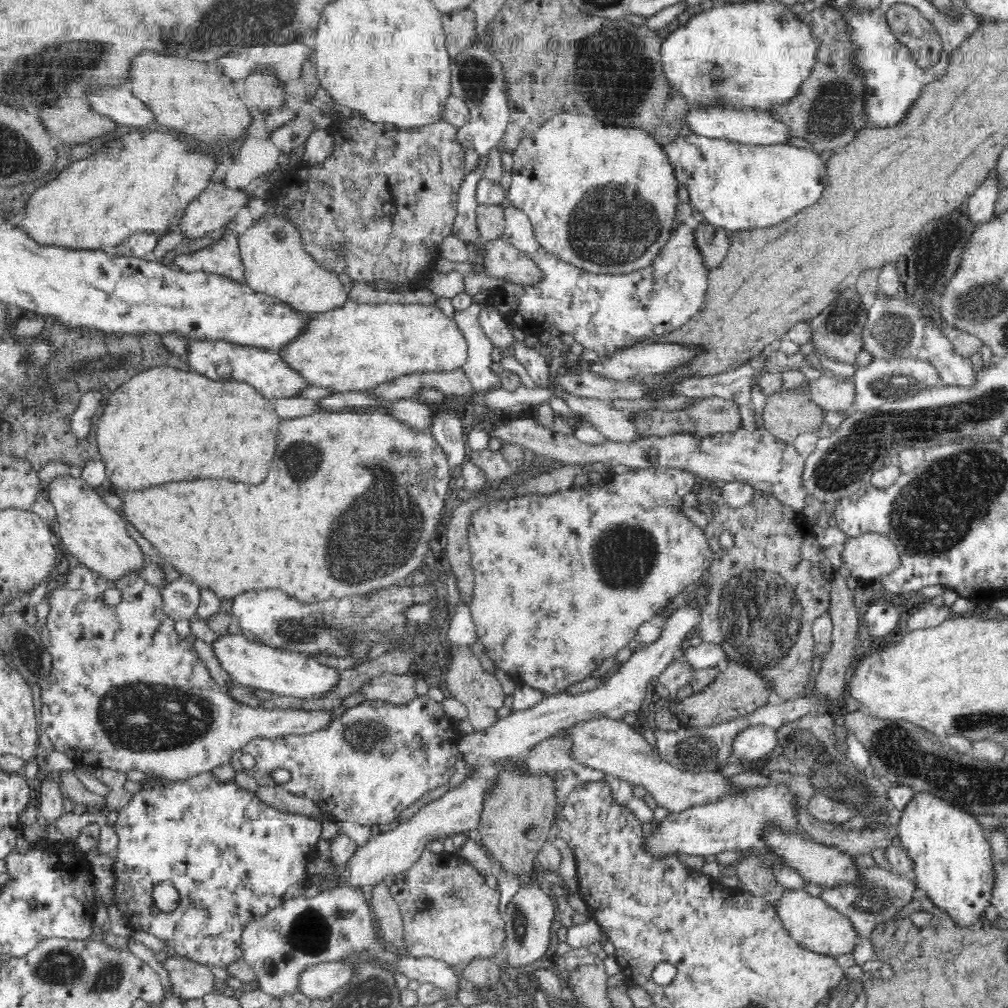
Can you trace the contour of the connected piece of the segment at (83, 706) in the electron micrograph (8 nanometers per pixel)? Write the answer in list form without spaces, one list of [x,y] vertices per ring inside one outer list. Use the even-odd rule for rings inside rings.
[[[74,562],[64,574],[64,584],[48,592],[48,618],[46,624],[39,628],[39,634],[46,654],[50,654],[52,660],[52,674],[40,684],[40,708],[39,708],[39,728],[40,732],[46,732],[52,746],[67,755],[76,764],[84,766],[97,766],[120,770],[128,773],[131,770],[140,770],[146,774],[154,774],[171,782],[178,782],[192,778],[202,772],[211,771],[216,767],[230,763],[231,756],[254,737],[279,737],[282,735],[302,735],[312,734],[326,730],[333,723],[334,718],[339,715],[339,710],[297,710],[294,709],[272,709],[254,710],[254,707],[238,702],[226,693],[221,686],[210,676],[202,659],[198,657],[194,639],[180,636],[176,632],[176,621],[165,612],[164,599],[162,599],[162,588],[152,585],[146,579],[130,574],[118,582],[108,582],[100,575],[92,572],[88,567]],[[108,588],[120,590],[122,600],[115,606],[110,606],[104,602],[104,592]]]

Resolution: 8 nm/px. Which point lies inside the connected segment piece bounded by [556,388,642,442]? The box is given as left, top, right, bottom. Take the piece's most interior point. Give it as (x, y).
(615, 425)

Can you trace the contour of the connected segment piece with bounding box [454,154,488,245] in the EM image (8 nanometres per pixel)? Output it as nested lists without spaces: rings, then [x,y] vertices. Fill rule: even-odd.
[[[488,155],[480,156],[476,168],[465,175],[457,194],[457,215],[454,220],[454,236],[468,245],[473,245],[480,237],[480,227],[477,221],[478,199],[476,188],[486,176]]]

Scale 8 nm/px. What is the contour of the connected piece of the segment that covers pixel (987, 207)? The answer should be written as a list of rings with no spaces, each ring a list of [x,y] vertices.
[[[990,171],[986,180],[968,196],[966,214],[972,224],[984,224],[993,218],[994,206],[1002,189],[998,178],[998,173]]]

